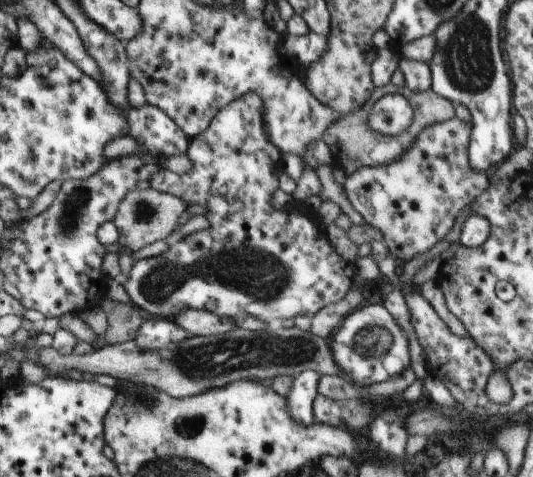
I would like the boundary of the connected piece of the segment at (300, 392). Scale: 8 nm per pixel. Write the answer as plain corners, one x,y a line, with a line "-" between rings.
303,371
294,377
292,389
286,396
289,414
301,426
308,427
315,423
312,404
318,395
320,374

